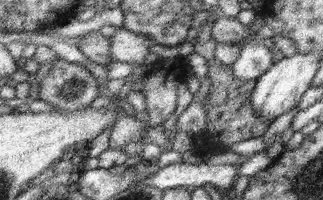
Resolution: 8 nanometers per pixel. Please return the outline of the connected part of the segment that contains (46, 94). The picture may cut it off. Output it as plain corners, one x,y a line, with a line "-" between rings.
59,59
40,83
40,100
47,108
80,110
99,96
97,80
80,63

